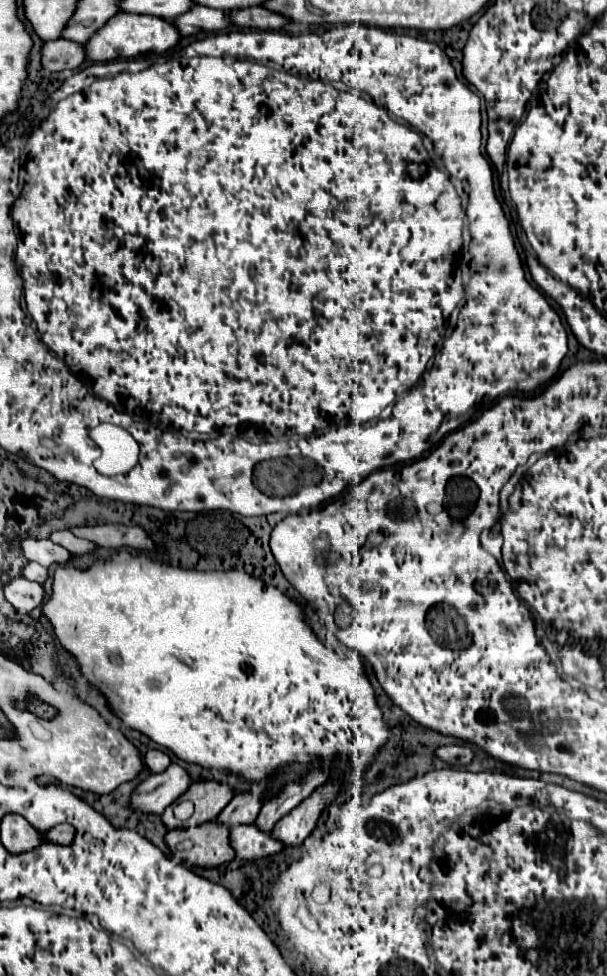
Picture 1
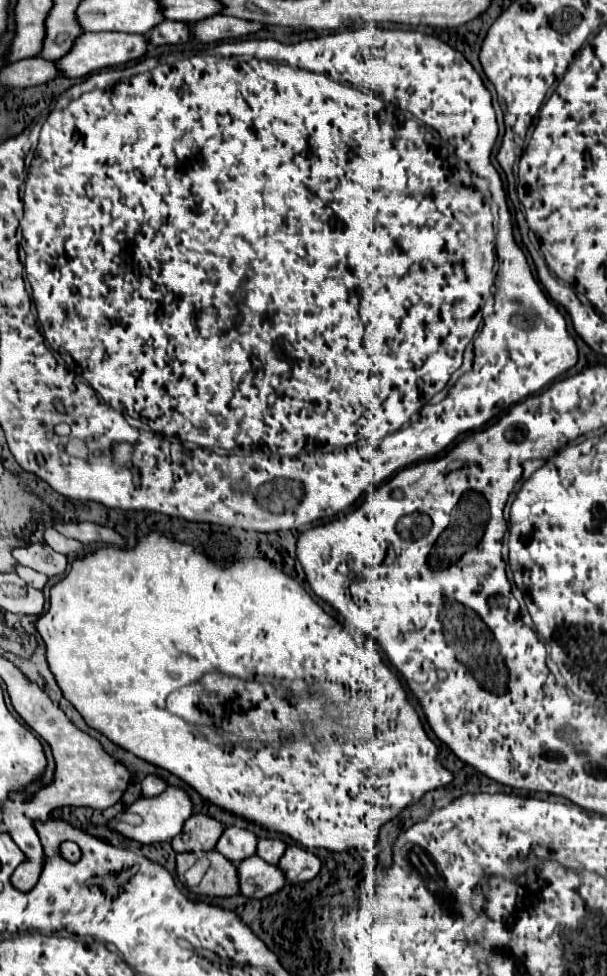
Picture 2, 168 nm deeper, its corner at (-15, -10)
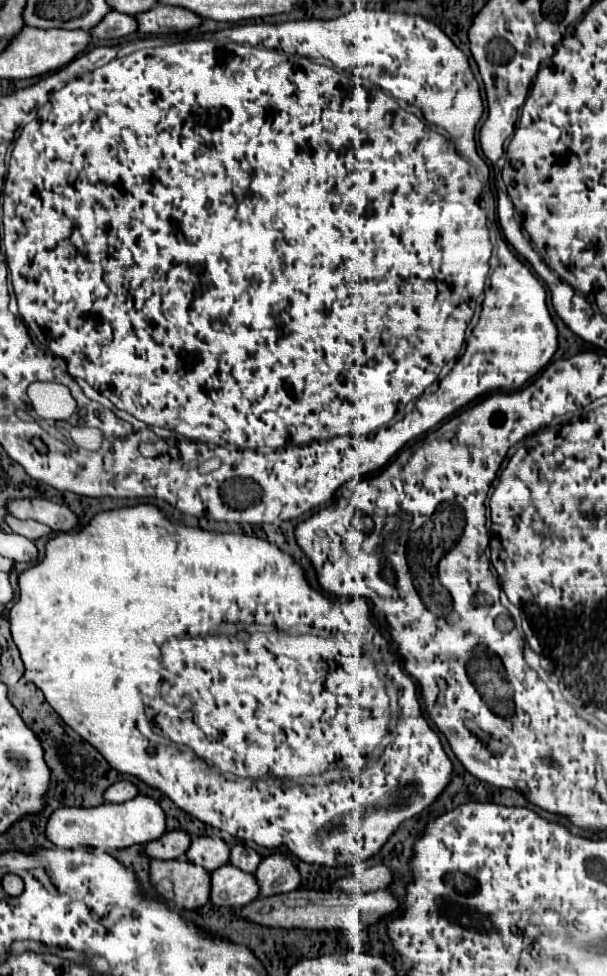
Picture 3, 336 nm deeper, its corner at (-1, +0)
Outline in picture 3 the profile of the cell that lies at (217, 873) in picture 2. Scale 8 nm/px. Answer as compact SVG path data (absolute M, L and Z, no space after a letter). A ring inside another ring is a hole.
M174 859L174 861L150 861L150 883L156 885L158 881L168 879L172 881L174 889L166 899L166 903L174 903L186 911L196 911L202 905L208 903L208 895L210 895L210 875L206 871L202 871L202 867L188 863L186 859Z

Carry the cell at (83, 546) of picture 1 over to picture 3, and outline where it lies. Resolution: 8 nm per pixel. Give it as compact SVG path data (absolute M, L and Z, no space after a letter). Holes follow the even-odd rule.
M6 515L4 521L6 521L6 525L8 525L14 533L18 533L18 535L22 535L22 537L26 537L26 539L32 539L32 541L50 533L50 527L46 527L46 525L38 523L38 521L20 521L20 519L12 517L12 515Z

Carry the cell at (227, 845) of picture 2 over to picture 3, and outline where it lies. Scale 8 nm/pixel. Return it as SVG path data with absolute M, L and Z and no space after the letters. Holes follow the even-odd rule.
M196 837L186 851L186 859L194 865L204 867L208 873L226 865L230 857L230 847L220 837Z

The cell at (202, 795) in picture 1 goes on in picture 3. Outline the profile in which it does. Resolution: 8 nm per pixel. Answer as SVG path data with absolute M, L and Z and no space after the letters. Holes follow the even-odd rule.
M174 831L174 833L164 833L158 841L152 841L144 845L144 851L150 859L180 859L190 845L190 835L184 831Z

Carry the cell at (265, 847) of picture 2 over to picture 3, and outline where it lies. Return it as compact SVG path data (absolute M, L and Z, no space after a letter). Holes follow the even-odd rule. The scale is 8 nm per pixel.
M236 843L230 849L230 865L246 871L246 873L254 873L258 863L260 863L260 855L246 843Z

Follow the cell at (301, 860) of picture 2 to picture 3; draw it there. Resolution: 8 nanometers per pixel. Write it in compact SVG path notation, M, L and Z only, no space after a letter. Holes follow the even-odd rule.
M276 853L276 855L266 857L258 865L254 877L258 879L262 897L288 893L288 891L298 889L298 885L300 885L298 869L292 865L292 861L286 853Z

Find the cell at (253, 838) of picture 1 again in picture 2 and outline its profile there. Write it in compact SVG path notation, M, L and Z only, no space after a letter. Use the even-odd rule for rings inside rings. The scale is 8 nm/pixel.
M256 855L238 863L238 879L240 893L258 899L276 893L286 883L286 877L278 865L268 865L268 861L260 861Z

